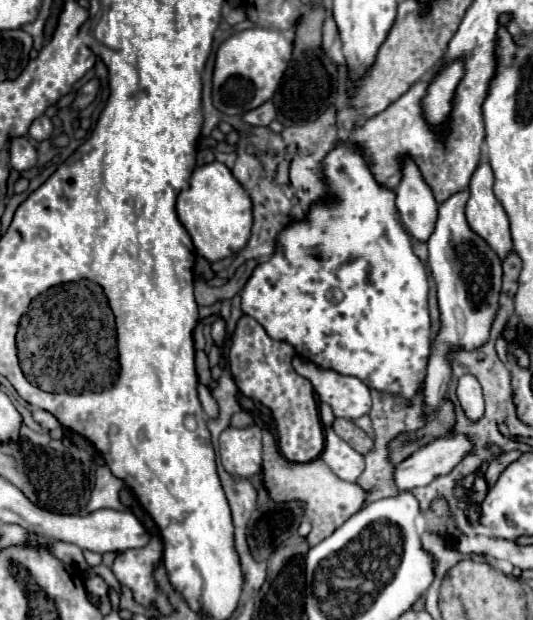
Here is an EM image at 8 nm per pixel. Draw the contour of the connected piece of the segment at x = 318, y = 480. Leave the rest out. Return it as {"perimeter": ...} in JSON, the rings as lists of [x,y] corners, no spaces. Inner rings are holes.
{"perimeter":[[[262,429],[262,445],[264,445],[264,453],[262,453],[264,487],[268,489],[270,499],[276,503],[280,503],[280,501],[282,503],[288,503],[288,501],[302,503],[304,515],[312,523],[310,543],[308,543],[310,547],[314,547],[314,545],[318,545],[318,541],[324,541],[326,537],[330,537],[330,533],[334,533],[334,529],[338,529],[338,525],[342,525],[348,517],[352,517],[356,511],[360,511],[360,507],[366,499],[366,493],[358,485],[338,479],[320,457],[310,463],[292,463],[282,457],[282,465],[280,465],[280,451],[276,447],[272,433],[266,429]]]}

